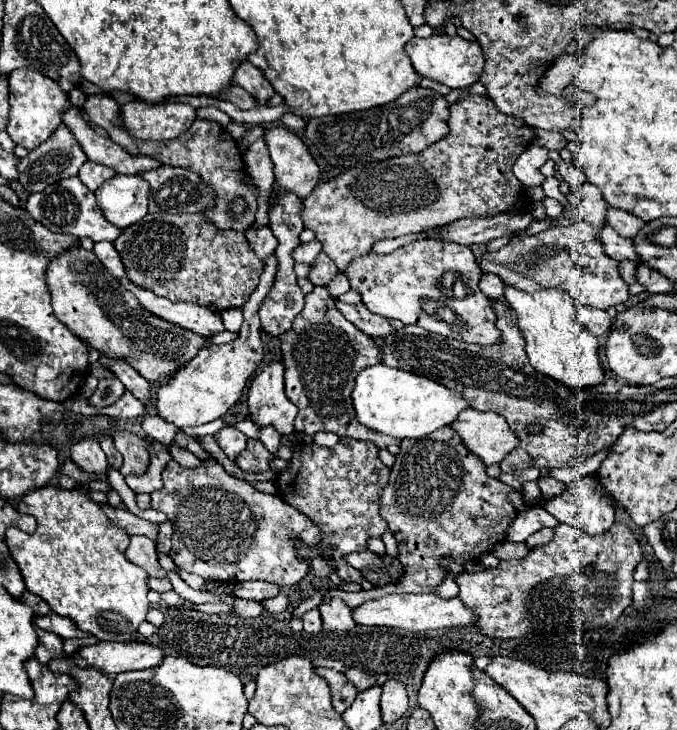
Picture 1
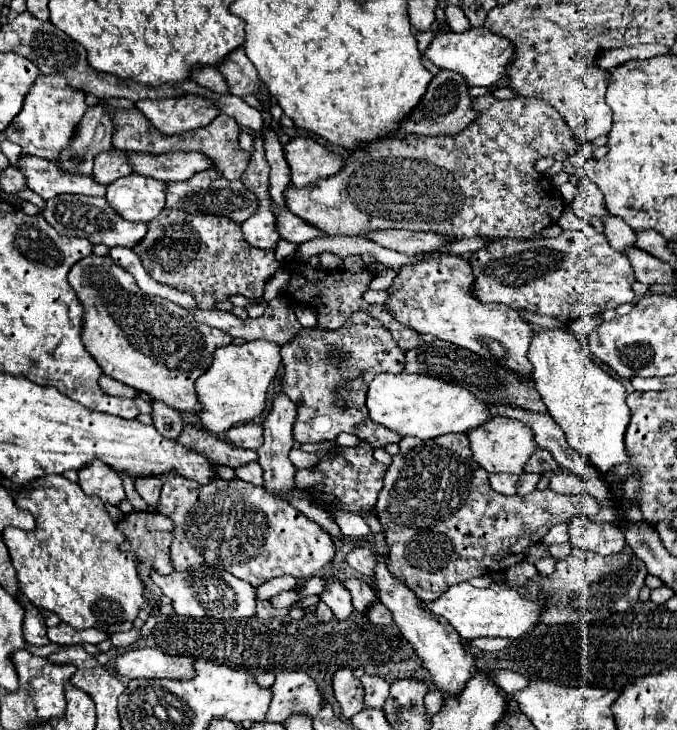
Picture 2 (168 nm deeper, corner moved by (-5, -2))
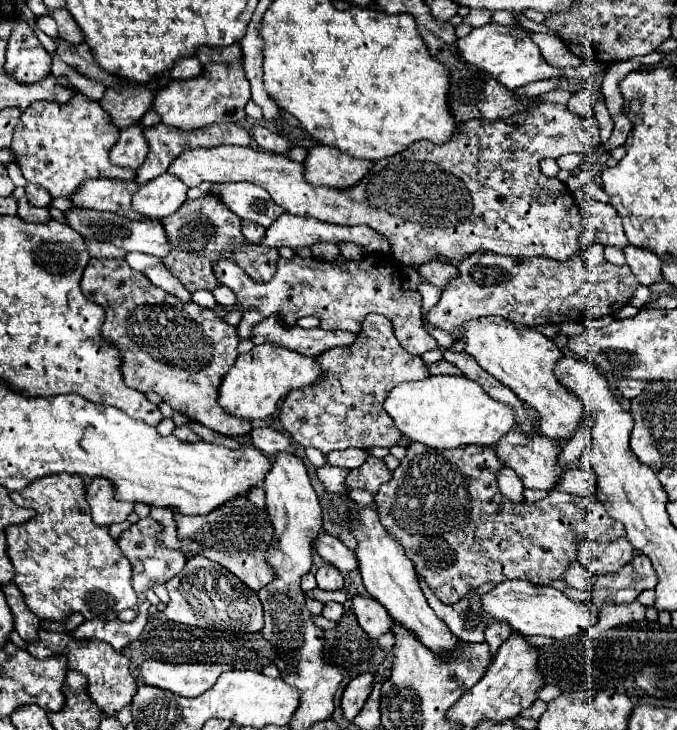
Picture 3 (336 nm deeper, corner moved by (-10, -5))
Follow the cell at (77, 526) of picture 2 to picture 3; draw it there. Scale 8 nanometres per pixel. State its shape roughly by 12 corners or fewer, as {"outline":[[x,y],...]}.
{"outline":[[48,475],[10,499],[6,529],[34,615],[114,621],[140,603],[82,477]]}

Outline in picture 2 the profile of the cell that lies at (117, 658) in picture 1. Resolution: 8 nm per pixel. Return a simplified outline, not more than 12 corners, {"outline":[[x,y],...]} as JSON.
{"outline":[[135,648],[115,660],[125,678],[191,680],[195,660]]}

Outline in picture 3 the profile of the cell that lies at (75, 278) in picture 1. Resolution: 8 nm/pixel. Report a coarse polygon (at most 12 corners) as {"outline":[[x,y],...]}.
{"outline":[[124,259],[80,287],[106,311],[128,387],[216,433],[246,435],[218,385],[236,327]]}

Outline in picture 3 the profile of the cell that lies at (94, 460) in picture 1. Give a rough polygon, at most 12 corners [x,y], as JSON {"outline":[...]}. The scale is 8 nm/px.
{"outline":[[104,477],[92,479],[86,499],[104,527],[126,521],[132,503],[116,501]]}

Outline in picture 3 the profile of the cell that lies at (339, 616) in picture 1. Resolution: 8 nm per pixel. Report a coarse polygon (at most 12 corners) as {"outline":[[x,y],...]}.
{"outline":[[332,565],[316,571],[318,587],[324,591],[344,589],[342,573]]}

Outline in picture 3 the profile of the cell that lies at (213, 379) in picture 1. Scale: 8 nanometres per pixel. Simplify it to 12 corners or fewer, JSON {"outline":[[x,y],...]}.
{"outline":[[274,343],[238,355],[218,389],[226,413],[266,419],[320,377],[312,357]]}

